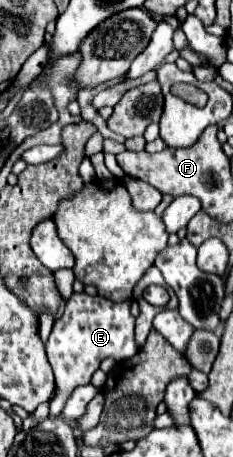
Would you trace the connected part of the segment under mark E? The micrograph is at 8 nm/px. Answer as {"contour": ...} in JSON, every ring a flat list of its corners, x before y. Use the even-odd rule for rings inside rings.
{"contour":[[85,292,73,294,65,302,63,316,53,324,51,336,45,344,45,352,49,364,55,374,55,392,49,398,49,414,59,416,65,398,69,398,71,390,79,384,87,384,93,372,99,368,99,362,105,358,125,360,133,356,139,348,135,342,135,318,129,312,129,302,109,302,101,296,89,296]]}

